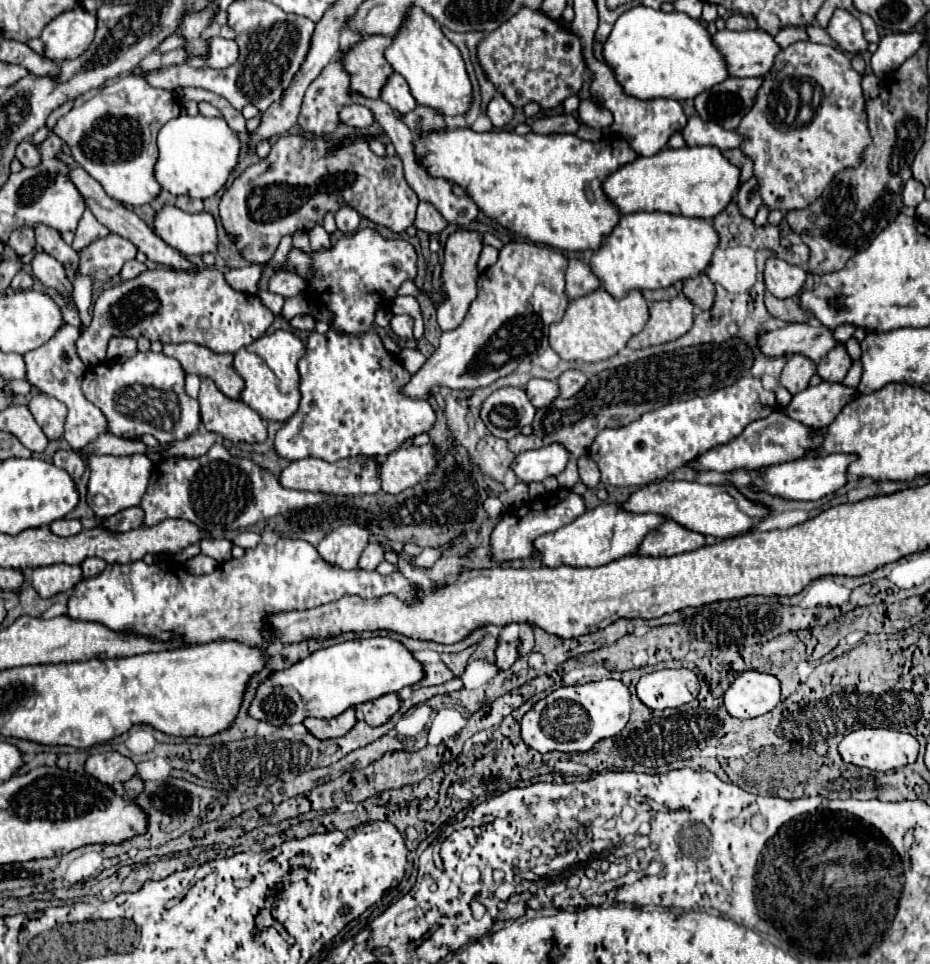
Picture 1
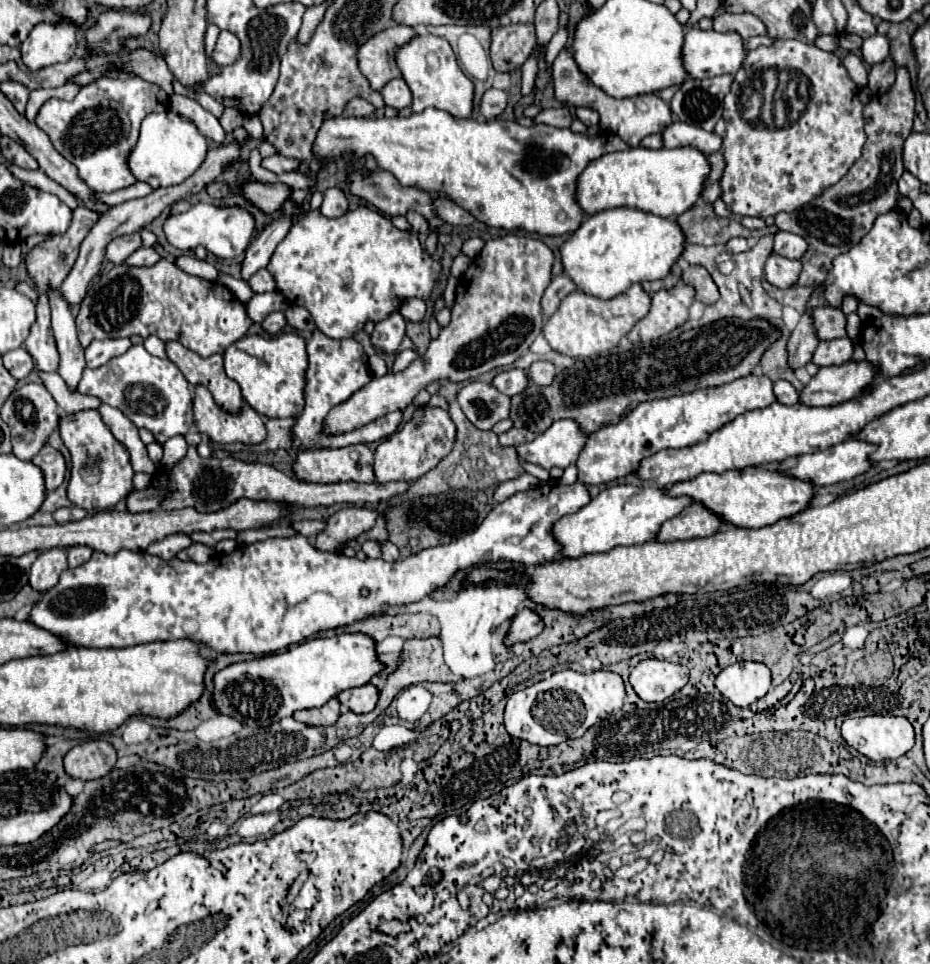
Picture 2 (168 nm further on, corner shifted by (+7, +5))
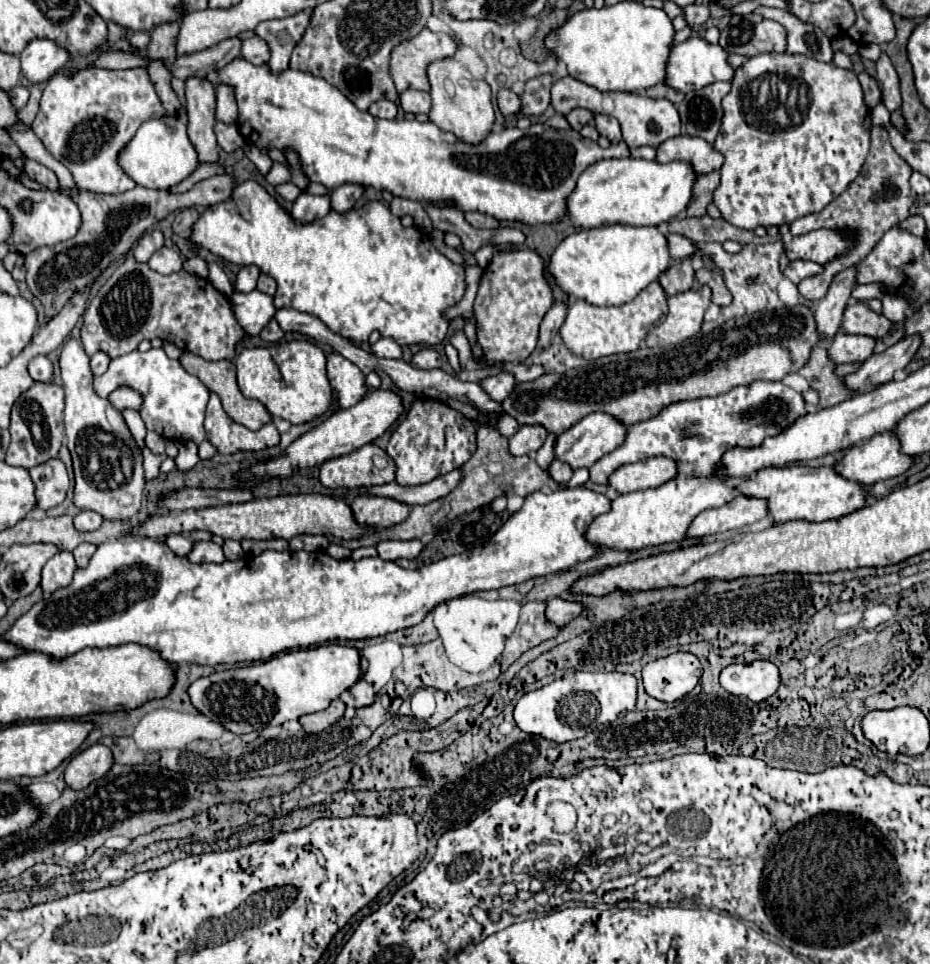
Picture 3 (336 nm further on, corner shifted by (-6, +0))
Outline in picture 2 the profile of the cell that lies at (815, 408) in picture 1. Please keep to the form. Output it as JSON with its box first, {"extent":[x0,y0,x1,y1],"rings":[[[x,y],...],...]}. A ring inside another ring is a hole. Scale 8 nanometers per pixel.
{"extent":[800,360,876,406],"rings":[[[848,360],[840,366],[820,368],[818,374],[800,392],[806,406],[832,406],[858,396],[866,386],[874,384],[876,366],[868,360]]]}

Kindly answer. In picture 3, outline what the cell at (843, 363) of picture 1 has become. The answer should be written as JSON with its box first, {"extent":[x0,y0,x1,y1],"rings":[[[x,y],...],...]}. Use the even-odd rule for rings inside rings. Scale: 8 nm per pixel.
{"extent":[827,333,875,363],"rings":[[[837,333],[827,353],[831,355],[833,363],[859,363],[869,359],[873,355],[873,349],[875,349],[873,337]]]}

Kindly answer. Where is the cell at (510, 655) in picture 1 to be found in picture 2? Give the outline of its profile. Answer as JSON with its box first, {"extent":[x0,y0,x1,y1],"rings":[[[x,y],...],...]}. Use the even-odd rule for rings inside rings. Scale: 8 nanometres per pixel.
{"extent":[506,608,544,646],"rings":[[[524,608],[512,618],[512,626],[510,626],[506,642],[510,642],[510,646],[516,642],[528,642],[534,636],[538,636],[542,630],[544,630],[542,618],[534,610]]]}

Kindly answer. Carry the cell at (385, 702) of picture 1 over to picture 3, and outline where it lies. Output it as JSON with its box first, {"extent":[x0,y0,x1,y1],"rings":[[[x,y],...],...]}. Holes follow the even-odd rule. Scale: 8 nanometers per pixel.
{"extent":[349,681,377,707],"rings":[[[357,681],[349,689],[349,693],[355,699],[355,707],[369,707],[371,703],[375,703],[375,697],[377,697],[375,691],[373,691],[373,687],[369,683],[365,683],[365,681]]]}

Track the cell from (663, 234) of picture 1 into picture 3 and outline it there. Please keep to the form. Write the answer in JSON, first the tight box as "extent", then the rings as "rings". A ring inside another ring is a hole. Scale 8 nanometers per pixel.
{"extent":[549,223,669,305],"rings":[[[613,223],[565,237],[551,255],[549,269],[555,283],[571,297],[585,299],[591,305],[623,305],[637,297],[649,283],[657,281],[667,271],[669,261],[667,237],[657,227]]]}

